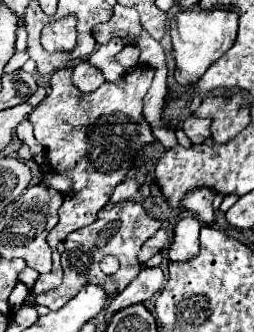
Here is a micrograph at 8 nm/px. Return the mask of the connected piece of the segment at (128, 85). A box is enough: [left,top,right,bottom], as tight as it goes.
[29,65,153,296]

